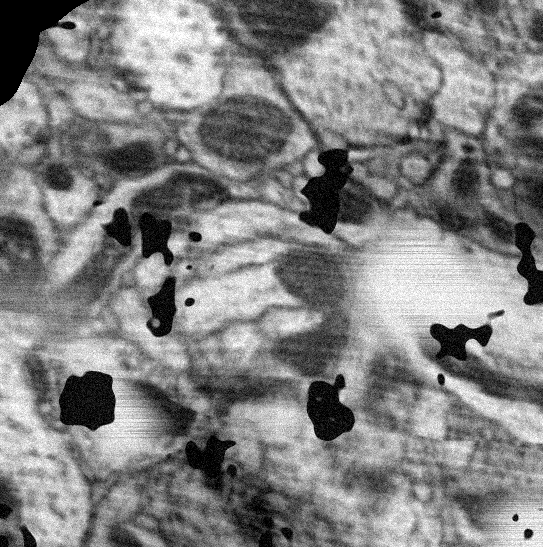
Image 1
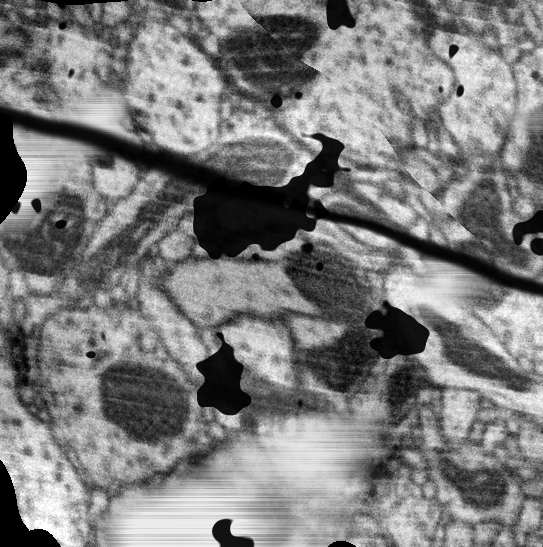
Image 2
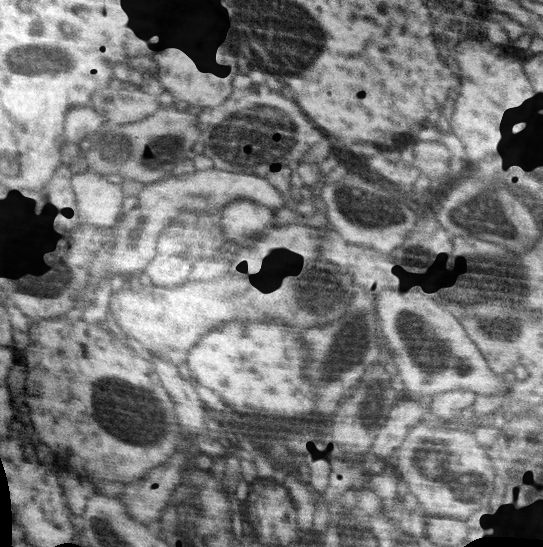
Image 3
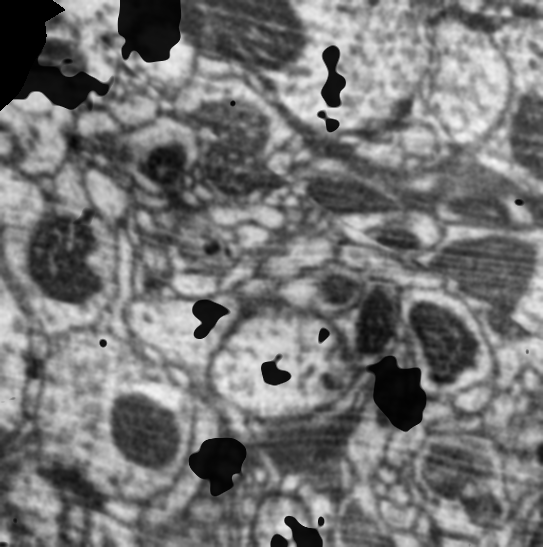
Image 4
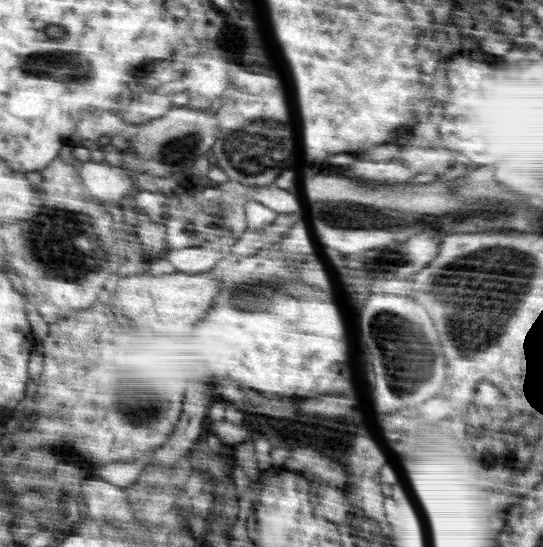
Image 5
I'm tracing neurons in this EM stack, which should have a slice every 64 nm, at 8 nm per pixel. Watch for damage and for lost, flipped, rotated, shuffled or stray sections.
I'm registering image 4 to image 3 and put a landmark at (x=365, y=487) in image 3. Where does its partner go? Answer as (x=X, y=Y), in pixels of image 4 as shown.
(x=377, y=494)

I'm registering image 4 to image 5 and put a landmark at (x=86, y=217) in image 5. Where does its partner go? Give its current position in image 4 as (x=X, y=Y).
(x=95, y=233)

